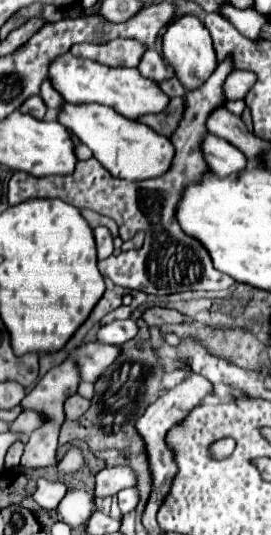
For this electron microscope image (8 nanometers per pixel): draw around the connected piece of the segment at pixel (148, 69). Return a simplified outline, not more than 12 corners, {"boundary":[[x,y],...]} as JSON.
{"boundary":[[145,51],[137,65],[143,77],[161,83],[169,79],[163,59],[157,51]]}

